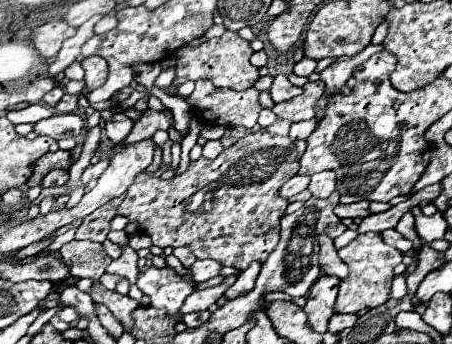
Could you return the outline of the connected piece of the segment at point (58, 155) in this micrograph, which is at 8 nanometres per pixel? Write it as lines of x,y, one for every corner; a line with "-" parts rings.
57,150
57,152
49,152
45,156
41,156
35,166
33,166
33,174
27,182
27,186
37,186
41,184
43,176
53,170
53,168
63,168
63,170
69,170
73,166
73,158
71,158
71,152
63,152
63,150

